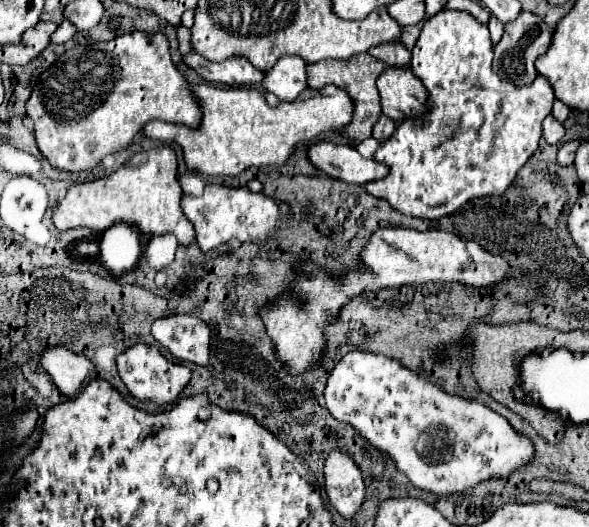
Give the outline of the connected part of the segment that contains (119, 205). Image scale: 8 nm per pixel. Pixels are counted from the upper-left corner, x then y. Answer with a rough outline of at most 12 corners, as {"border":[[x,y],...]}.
{"border":[[173,148],[135,154],[107,178],[73,184],[61,232],[125,222],[195,242]]}

